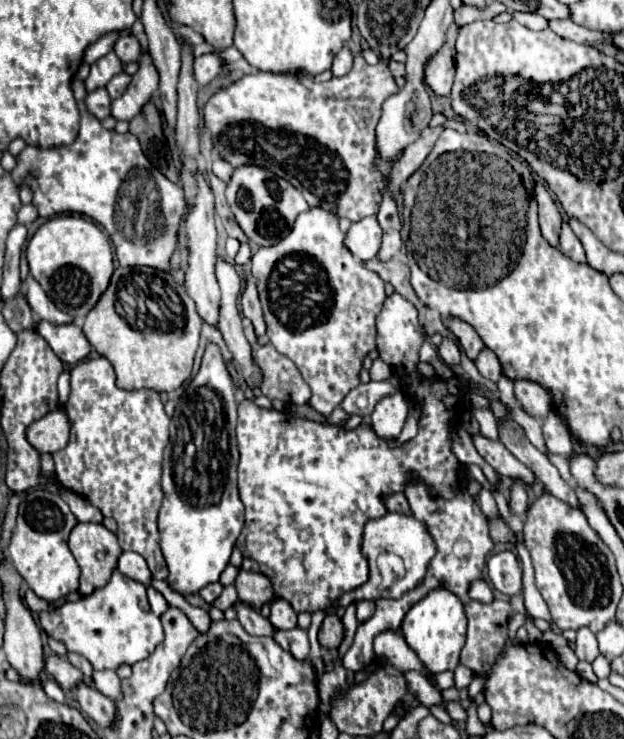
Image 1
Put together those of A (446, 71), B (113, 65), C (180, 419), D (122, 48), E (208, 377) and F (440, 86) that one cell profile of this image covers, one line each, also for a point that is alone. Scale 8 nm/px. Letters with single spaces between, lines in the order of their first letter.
A F
B
C E
D

